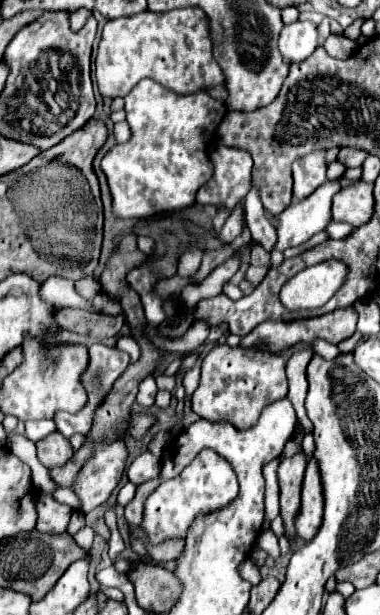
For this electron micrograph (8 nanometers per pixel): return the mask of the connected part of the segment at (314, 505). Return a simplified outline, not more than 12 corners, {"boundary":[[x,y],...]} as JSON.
{"boundary":[[316,458],[302,484],[298,536],[310,540],[324,514],[324,492]]}

